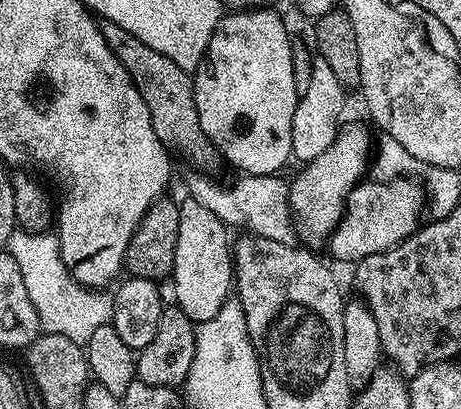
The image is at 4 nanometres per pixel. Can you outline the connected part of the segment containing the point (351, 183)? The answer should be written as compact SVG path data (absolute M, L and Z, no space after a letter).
M346 121L337 131L335 144L331 144L331 148L323 152L323 156L315 156L315 160L304 163L300 167L297 179L289 182L289 203L293 209L295 230L300 237L302 234L306 238L306 243L324 243L328 239L337 227L341 213L345 211L346 196L366 177L367 159L371 154L370 127L366 126Z

